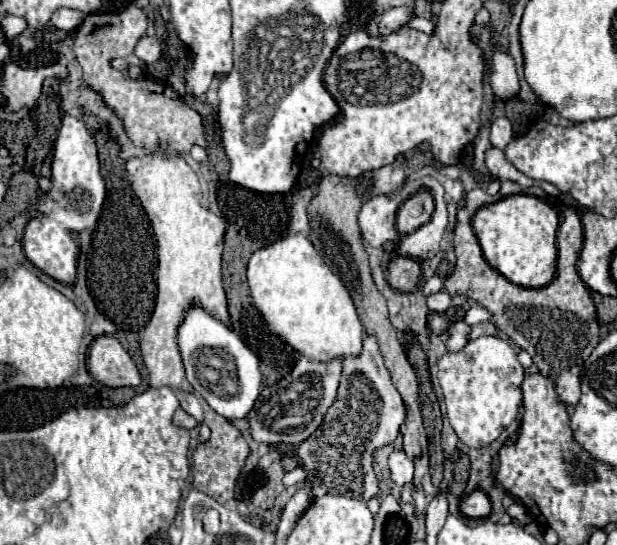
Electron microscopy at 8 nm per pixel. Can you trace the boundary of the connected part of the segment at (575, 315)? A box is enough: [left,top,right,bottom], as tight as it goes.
[444,181,600,405]

